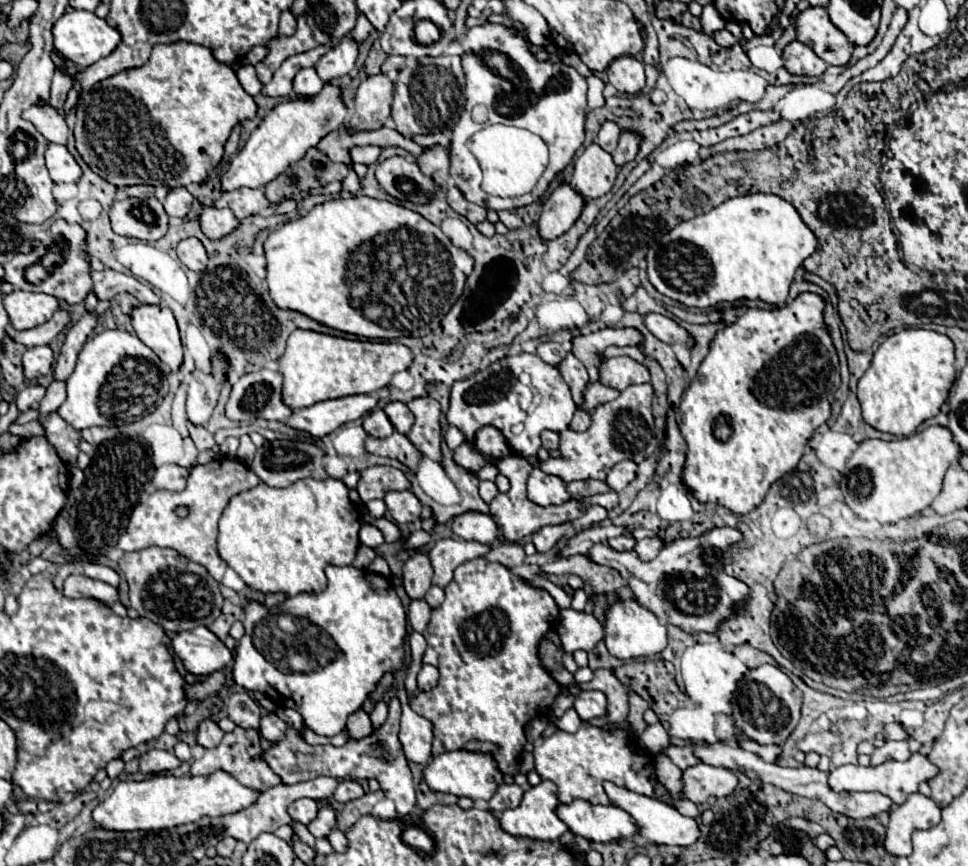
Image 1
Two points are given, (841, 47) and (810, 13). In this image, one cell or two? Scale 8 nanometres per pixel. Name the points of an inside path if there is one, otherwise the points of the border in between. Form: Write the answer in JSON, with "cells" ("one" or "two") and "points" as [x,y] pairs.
{"cells":"one","points":[[834,34]]}

